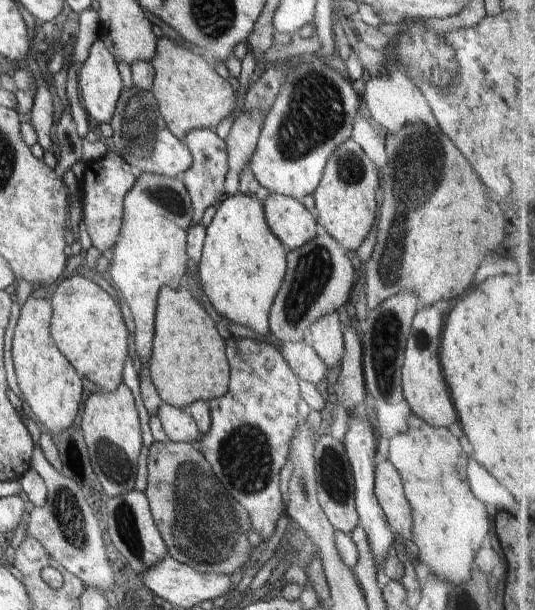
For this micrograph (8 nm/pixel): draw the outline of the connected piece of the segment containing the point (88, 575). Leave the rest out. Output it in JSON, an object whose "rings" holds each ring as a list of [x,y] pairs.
{"rings":[[[38,442],[34,444],[30,466],[44,480],[47,488],[44,506],[34,507],[27,515],[28,526],[26,534],[32,534],[40,544],[44,545],[46,552],[62,564],[70,574],[80,579],[83,586],[92,586],[100,592],[114,588],[114,578],[107,559],[104,540],[100,528],[100,518],[97,518],[86,500],[82,487],[74,480],[58,472],[44,458]]]}

